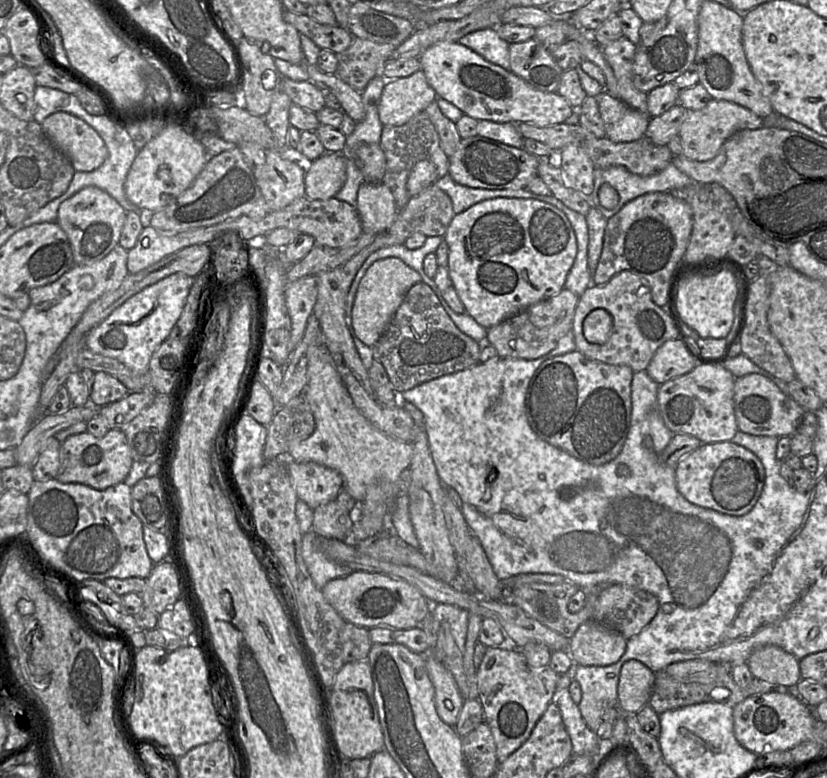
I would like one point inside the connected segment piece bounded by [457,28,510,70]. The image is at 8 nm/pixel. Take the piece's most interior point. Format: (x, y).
(487, 43)

